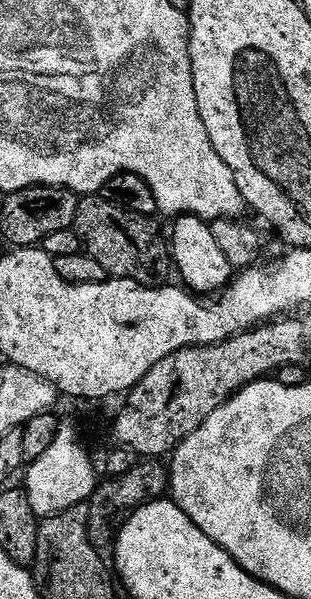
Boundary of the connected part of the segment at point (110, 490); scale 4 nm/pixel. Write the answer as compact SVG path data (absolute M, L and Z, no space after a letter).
M144 459L131 469L126 475L118 475L117 477L108 477L101 480L96 486L96 490L92 493L90 500L87 502L88 518L86 524L88 526L88 541L92 545L93 550L104 551L104 549L115 542L116 536L120 533L120 529L128 519L128 514L133 509L140 509L143 505L148 505L151 501L157 500L161 495L167 494L170 489L170 469L167 464L157 464L155 460Z

